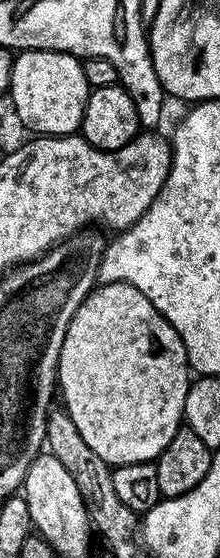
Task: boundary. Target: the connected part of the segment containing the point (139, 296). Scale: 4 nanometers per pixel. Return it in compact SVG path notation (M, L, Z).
M128 283L99 284L90 290L90 294L80 303L76 315L72 315L72 323L68 323L68 331L64 335L64 347L60 347L57 388L60 390L60 401L63 401L61 404L64 406L67 415L75 423L81 438L100 459L106 461L111 467L140 463L141 461L154 461L162 454L164 447L168 447L168 443L183 424L182 412L191 384L190 362L186 360L186 348L180 339L180 335L176 335L176 327L172 327L172 323L168 323L168 319L161 317L156 311L156 307L152 307L152 303L148 303L144 291L136 291L136 287L132 287Z

